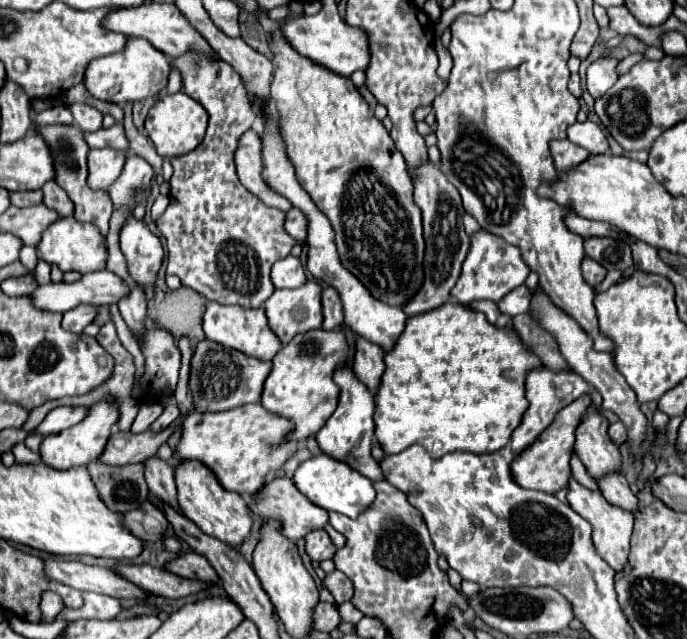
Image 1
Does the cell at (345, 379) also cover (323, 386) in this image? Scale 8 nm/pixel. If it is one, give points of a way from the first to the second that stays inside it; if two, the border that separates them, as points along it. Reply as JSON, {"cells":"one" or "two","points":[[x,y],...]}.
{"cells":"two","points":[[315,437],[317,432],[325,426],[327,420],[337,409],[339,387],[335,384],[332,373],[335,371],[335,368],[347,363]]}

